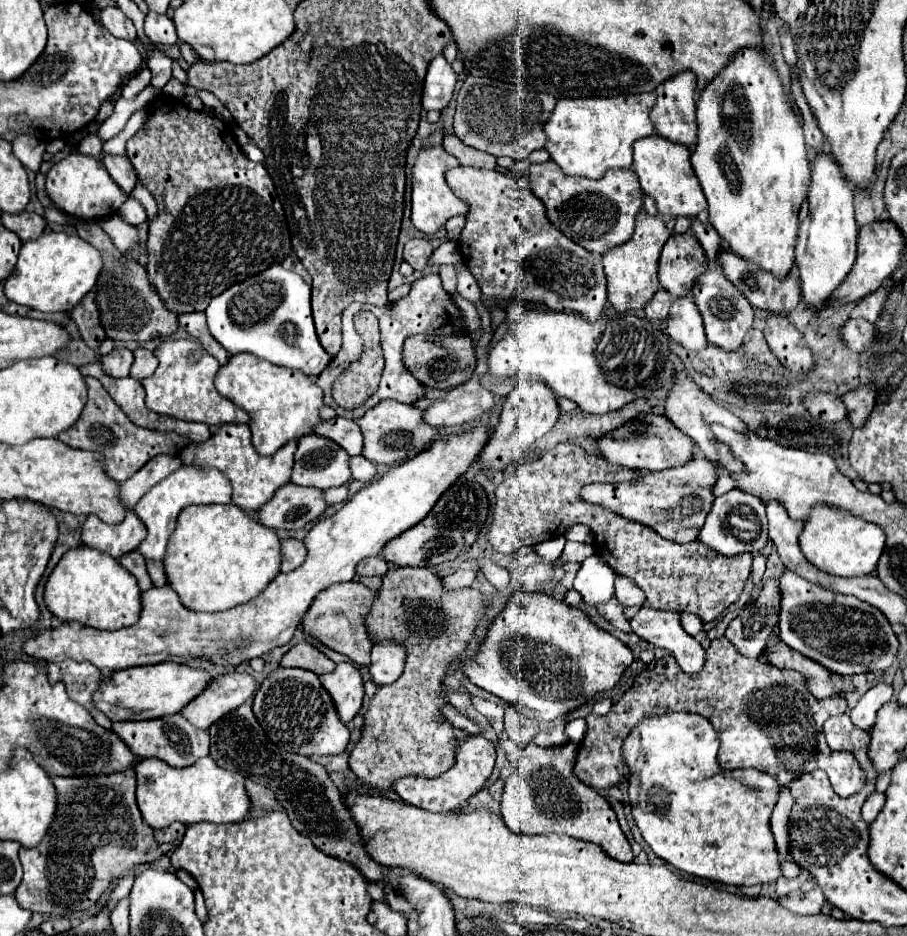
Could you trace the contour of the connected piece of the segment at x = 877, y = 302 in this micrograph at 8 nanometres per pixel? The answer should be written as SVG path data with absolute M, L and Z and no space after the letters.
M880 287L876 289L874 293L870 293L868 297L864 297L850 313L850 317L862 317L870 323L876 323L878 317L882 315L882 309L886 307L886 301L888 301L888 295L890 291L886 287Z

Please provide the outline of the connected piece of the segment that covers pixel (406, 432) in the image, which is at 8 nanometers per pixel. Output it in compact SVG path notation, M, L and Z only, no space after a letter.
M392 399L380 401L372 409L368 409L362 417L354 419L354 423L358 423L364 435L362 455L372 463L382 463L382 465L394 465L408 457L414 457L416 453L424 451L424 447L428 447L432 441L438 439L438 429L432 429L430 425L422 423L420 409L412 405L396 403Z

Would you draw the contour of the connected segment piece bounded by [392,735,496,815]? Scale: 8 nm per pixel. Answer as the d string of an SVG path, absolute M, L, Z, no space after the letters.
M470 735L470 737L462 739L460 745L456 747L456 763L446 773L432 777L432 779L422 777L422 775L402 777L402 779L394 781L392 791L396 791L404 803L432 811L432 813L446 813L446 815L462 813L464 807L470 803L470 797L486 785L486 781L494 769L494 761L496 761L494 743L482 735Z

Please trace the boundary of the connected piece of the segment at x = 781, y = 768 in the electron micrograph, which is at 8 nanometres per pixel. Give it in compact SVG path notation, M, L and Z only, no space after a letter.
M726 637L712 639L708 651L706 651L706 665L702 673L686 675L672 655L664 655L656 661L656 667L648 671L648 677L642 685L632 685L618 703L612 705L608 715L596 717L588 715L588 731L578 747L578 757L574 765L574 775L584 781L586 785L608 789L616 787L620 781L628 781L628 769L622 763L622 741L632 731L632 727L640 721L640 717L646 715L662 715L670 711L690 711L700 713L708 717L718 735L720 735L720 753L718 761L724 769L758 769L762 773L772 775L780 785L790 785L796 777L800 777L806 771L822 769L828 773L828 779L834 787L834 791L840 797L856 795L866 785L866 775L858 763L858 759L848 751L832 751L826 745L822 725L832 715L842 715L846 711L846 699L840 695L834 695L830 699L816 699L806 687L806 679L802 673L792 669L778 669L774 665L760 665L756 659L746 659L732 649L732 643Z

